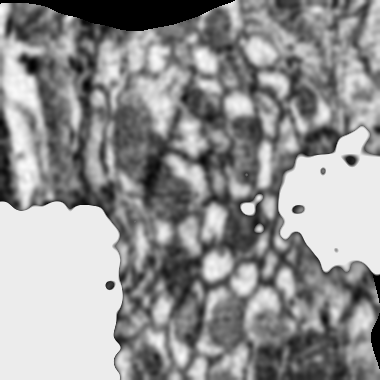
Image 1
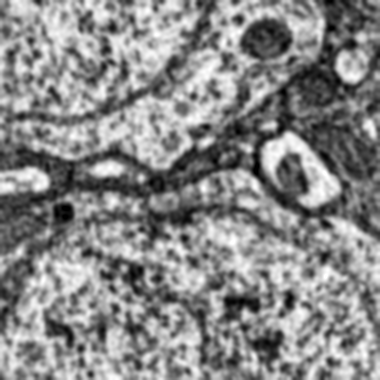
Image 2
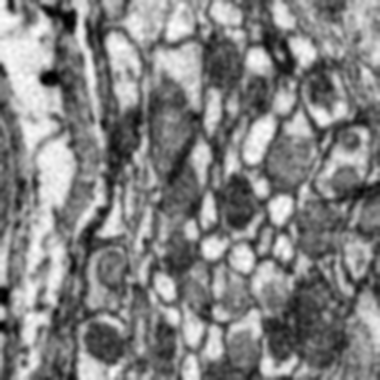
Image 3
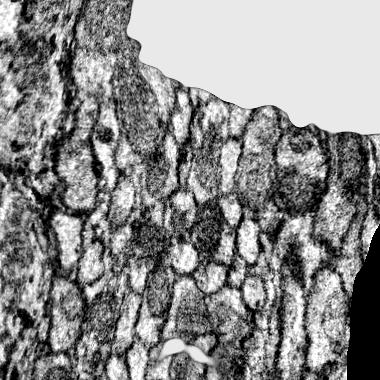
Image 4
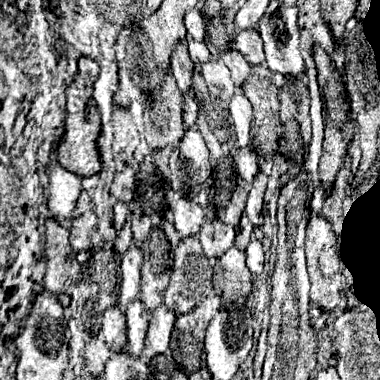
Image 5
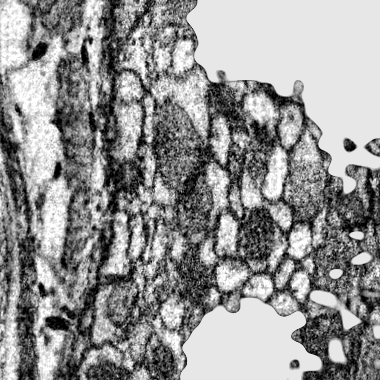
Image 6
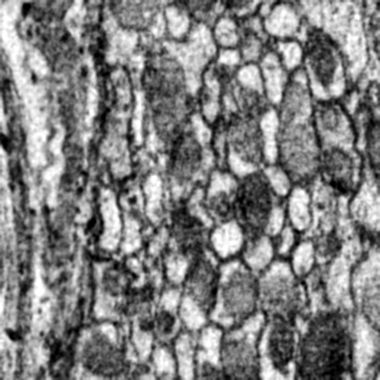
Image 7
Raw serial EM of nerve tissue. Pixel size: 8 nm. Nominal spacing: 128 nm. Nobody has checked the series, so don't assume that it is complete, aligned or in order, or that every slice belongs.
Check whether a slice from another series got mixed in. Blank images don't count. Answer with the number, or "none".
2

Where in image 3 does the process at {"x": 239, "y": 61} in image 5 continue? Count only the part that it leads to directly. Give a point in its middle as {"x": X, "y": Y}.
{"x": 286, "y": 97}

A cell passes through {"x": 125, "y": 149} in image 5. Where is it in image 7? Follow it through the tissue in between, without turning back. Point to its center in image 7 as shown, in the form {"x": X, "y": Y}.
{"x": 153, "y": 183}

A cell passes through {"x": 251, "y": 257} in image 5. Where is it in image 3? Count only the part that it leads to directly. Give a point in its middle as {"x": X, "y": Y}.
{"x": 283, "y": 251}

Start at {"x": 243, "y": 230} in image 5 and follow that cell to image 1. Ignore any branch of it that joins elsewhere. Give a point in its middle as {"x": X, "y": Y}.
{"x": 271, "y": 262}

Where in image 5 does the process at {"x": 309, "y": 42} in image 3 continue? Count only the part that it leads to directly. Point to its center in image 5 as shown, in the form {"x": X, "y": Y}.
{"x": 249, "y": 43}

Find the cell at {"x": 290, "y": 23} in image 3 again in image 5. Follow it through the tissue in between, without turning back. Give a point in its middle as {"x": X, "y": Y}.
{"x": 249, "y": 17}

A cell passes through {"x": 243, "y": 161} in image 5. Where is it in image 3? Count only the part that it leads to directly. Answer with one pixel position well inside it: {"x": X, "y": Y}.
{"x": 260, "y": 184}

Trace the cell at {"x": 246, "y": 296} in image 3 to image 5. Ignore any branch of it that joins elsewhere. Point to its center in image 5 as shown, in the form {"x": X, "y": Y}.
{"x": 192, "y": 274}

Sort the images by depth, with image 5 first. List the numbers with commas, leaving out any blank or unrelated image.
5, 4, 7, 1, 6, 3

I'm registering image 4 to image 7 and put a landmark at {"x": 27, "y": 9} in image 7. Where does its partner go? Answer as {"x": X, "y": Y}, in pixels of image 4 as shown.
{"x": 18, "y": 31}

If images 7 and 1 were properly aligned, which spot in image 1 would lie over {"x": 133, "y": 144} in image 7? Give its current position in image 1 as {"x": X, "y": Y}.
{"x": 103, "y": 167}

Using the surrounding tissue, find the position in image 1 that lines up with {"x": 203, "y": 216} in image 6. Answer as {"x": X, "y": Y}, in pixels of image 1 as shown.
{"x": 189, "y": 220}

